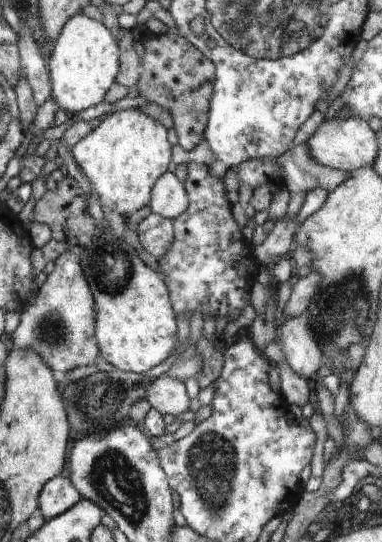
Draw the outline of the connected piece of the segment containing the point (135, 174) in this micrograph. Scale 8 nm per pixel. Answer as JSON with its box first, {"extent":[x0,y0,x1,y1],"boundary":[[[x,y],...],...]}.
{"extent":[71,108,171,220],"boundary":[[[139,108],[121,109],[101,118],[93,131],[72,147],[71,157],[95,189],[101,209],[117,212],[127,220],[136,211],[150,205],[154,185],[167,171],[167,163],[171,159],[171,145],[167,141],[167,129],[161,122],[147,117]]]}

